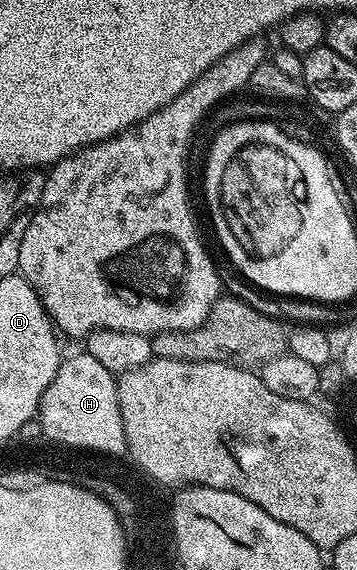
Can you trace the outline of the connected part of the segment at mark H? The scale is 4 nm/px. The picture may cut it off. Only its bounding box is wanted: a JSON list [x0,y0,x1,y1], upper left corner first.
[36,352,127,454]

